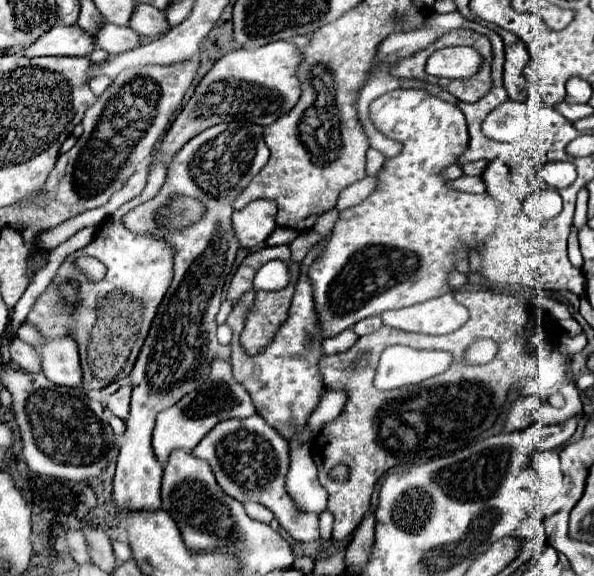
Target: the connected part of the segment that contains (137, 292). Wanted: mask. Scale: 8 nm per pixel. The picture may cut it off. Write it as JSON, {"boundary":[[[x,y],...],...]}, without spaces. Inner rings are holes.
{"boundary":[[[161,161],[153,163],[153,169],[149,173],[145,189],[135,199],[131,199],[129,203],[119,207],[105,223],[101,223],[95,233],[95,239],[87,247],[75,251],[73,255],[69,255],[65,259],[55,281],[37,299],[31,313],[27,315],[27,321],[33,323],[35,329],[45,333],[47,337],[57,337],[57,335],[65,335],[65,333],[73,335],[73,339],[79,345],[85,391],[103,389],[103,387],[111,385],[113,381],[125,379],[131,373],[135,359],[141,351],[141,345],[147,337],[147,331],[151,327],[151,321],[157,313],[157,307],[173,279],[173,251],[171,251],[171,247],[167,243],[155,241],[151,237],[133,235],[131,231],[127,231],[123,227],[123,221],[121,221],[121,217],[127,211],[131,211],[133,207],[137,207],[157,195],[157,191],[165,183],[165,173],[167,173],[165,163],[161,163]],[[85,255],[99,259],[107,267],[107,275],[101,281],[87,279],[87,275],[75,267],[75,261]],[[61,281],[77,281],[79,283],[81,307],[77,307],[77,311],[73,311],[73,313],[61,311],[53,303],[53,301],[57,301],[53,287]]]}

